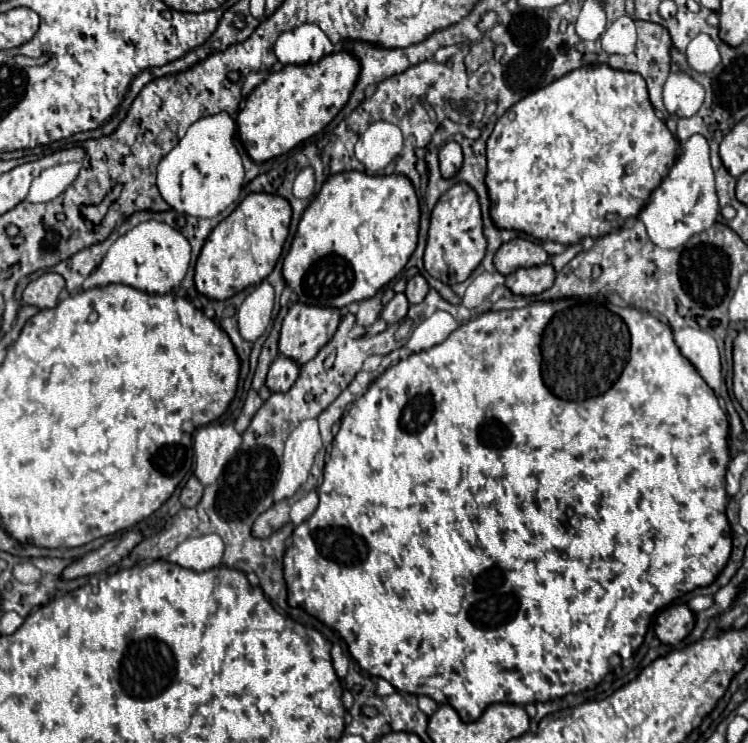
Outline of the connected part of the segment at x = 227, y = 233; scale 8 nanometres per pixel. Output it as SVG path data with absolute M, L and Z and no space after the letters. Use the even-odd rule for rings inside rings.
M249 194L241 204L215 226L205 240L195 264L195 288L199 294L213 300L227 300L247 286L265 280L275 268L283 242L289 234L291 206L275 194Z

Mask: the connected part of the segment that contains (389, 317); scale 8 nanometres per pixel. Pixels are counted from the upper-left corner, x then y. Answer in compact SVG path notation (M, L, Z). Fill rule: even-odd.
M395 294L395 298L387 306L383 306L379 318L385 320L389 326L397 324L397 322L401 322L405 318L407 308L409 308L409 302L407 302L405 294Z

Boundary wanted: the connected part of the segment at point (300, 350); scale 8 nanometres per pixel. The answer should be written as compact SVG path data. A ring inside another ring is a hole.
M293 304L281 326L279 352L297 364L309 362L333 338L339 320L339 310Z

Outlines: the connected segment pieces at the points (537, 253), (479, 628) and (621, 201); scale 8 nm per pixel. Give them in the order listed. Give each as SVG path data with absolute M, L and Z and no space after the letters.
M515 238L497 250L495 270L499 274L511 274L517 268L543 266L547 260L549 260L549 254L543 250L543 246L525 238Z
M555 300L555 302L535 302L525 308L515 310L501 310L501 312L487 312L477 318L471 318L469 322L461 324L455 332L451 332L441 344L411 354L405 360L399 360L397 364L389 366L385 374L381 374L369 390L357 398L351 408L345 412L341 420L341 428L337 436L333 438L329 460L325 462L325 474L323 484L317 488L319 494L319 506L313 512L313 516L305 522L301 522L293 534L291 534L291 546L285 550L285 582L287 582L287 602L295 608L299 604L307 614L315 616L329 628L335 628L341 638L345 640L349 654L357 660L357 664L369 674L377 678L385 678L395 690L405 694L423 694L433 698L437 704L449 704L457 710L459 718L463 722L475 722L485 712L487 706L497 702L509 702L509 704L535 704L535 702L547 702L555 698L563 698L567 694L577 694L595 688L609 672L613 672L625 658L631 658L637 648L643 644L643 638L649 628L649 618L657 614L663 606L669 606L673 600L681 598L683 594L699 588L709 586L719 576L723 566L729 560L731 554L731 528L725 516L727 508L727 492L725 492L725 472L729 464L729 450L727 450L727 436L729 436L729 420L727 414L719 408L717 396L713 390L703 382L699 372L687 362L679 348L673 342L671 326L661 322L659 318L651 314L643 314L635 308L605 308L597 302L585 302L583 300Z
M595 64L595 66L583 66L573 70L571 74L565 74L563 78L551 82L549 86L525 96L523 100L519 100L517 104L513 104L495 124L489 140L487 140L487 174L485 174L485 186L489 192L489 216L493 220L493 224L501 230L517 230L517 232L525 232L535 240L541 242L559 242L563 246L569 244L577 244L583 238L591 236L591 238L601 238L605 234L609 234L615 228L621 228L623 222L627 218L635 218L639 214L639 210L643 208L643 204L647 202L647 198L651 196L651 192L661 184L661 180L667 176L667 172L671 170L671 166L675 164L675 156L677 156L677 140L673 138L673 134L669 132L669 128L665 126L665 122L661 122L655 116L655 108L649 102L649 94L647 94L647 86L645 80L635 74L635 72L621 72L621 70L613 70L607 64Z

